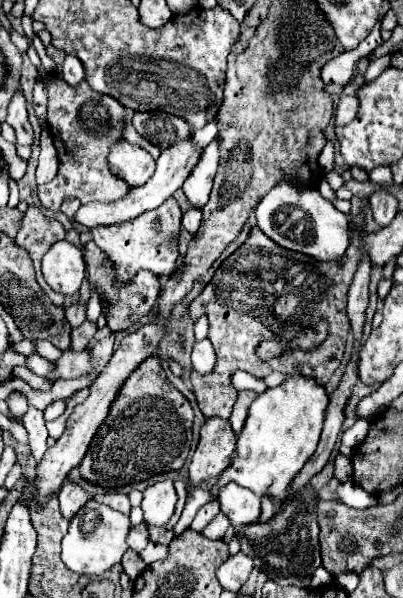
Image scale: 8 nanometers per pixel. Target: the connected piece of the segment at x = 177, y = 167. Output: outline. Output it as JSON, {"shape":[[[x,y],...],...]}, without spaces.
{"shape":[[[191,138],[185,140],[185,142],[181,142],[181,144],[175,144],[173,148],[169,148],[169,152],[161,152],[161,156],[159,156],[159,160],[157,160],[157,170],[155,170],[155,174],[149,178],[147,184],[143,184],[141,188],[131,188],[123,198],[119,198],[119,200],[115,200],[115,202],[109,202],[109,204],[105,204],[105,202],[89,202],[89,204],[83,204],[83,206],[75,212],[73,220],[75,220],[77,224],[81,224],[81,226],[85,226],[85,228],[91,230],[91,228],[97,228],[97,226],[121,224],[121,222],[125,222],[125,220],[133,220],[133,218],[141,216],[141,214],[147,212],[147,210],[155,210],[155,208],[159,208],[169,196],[173,196],[175,190],[181,188],[181,184],[185,182],[185,178],[191,174],[193,166],[197,164],[197,160],[199,160],[199,154],[195,152]]]}

